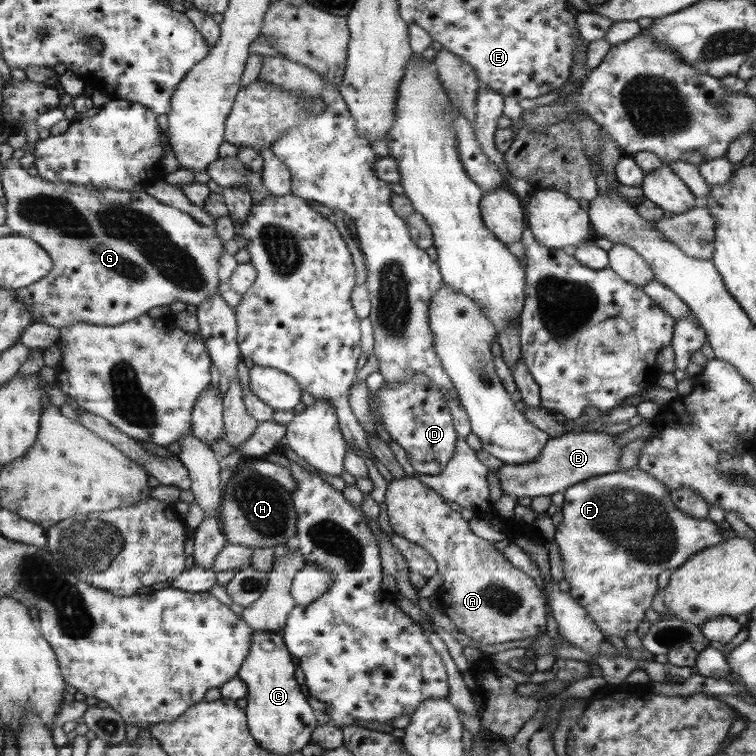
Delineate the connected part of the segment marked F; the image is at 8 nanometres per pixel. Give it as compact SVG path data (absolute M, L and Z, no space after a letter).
M633 468L627 471L618 470L610 474L595 476L569 486L564 491L564 494L566 500L561 506L563 519L561 525L558 526L555 532L555 540L560 548L560 554L562 555L564 564L564 581L568 583L570 594L587 609L589 615L592 616L595 623L601 628L606 638L612 636L612 634L624 638L627 632L636 631L638 624L644 620L646 610L652 607L651 602L654 599L654 592L658 590L658 574L660 574L660 572L682 567L692 555L696 555L706 548L717 546L717 544L723 542L727 535L721 526L714 523L710 518L692 518L689 514L676 508L674 502L670 500L671 492L669 488L658 477L652 476L649 472L644 472L644 469Z

